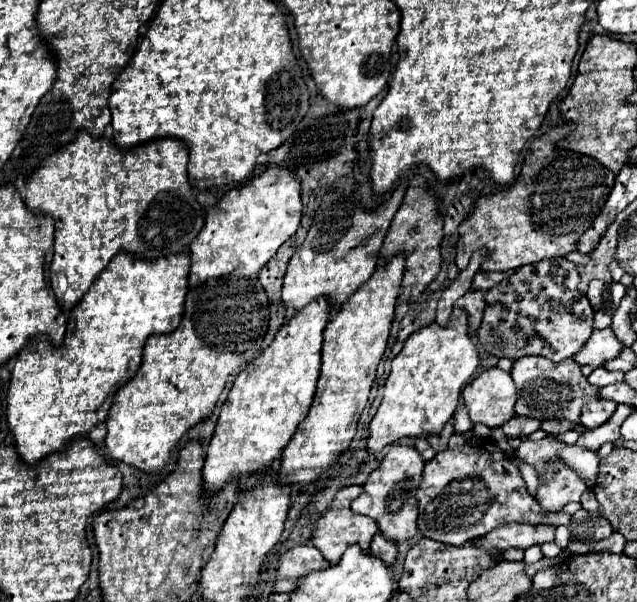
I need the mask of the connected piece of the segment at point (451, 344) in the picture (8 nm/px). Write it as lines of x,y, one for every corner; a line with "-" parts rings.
454,308
448,326
436,322
416,330
404,342
402,352
392,360
390,376
384,384
384,398
376,416
370,422
368,450
380,452
404,436
440,434
444,424
452,418
462,388
470,382
480,366
478,350
468,334
466,310

